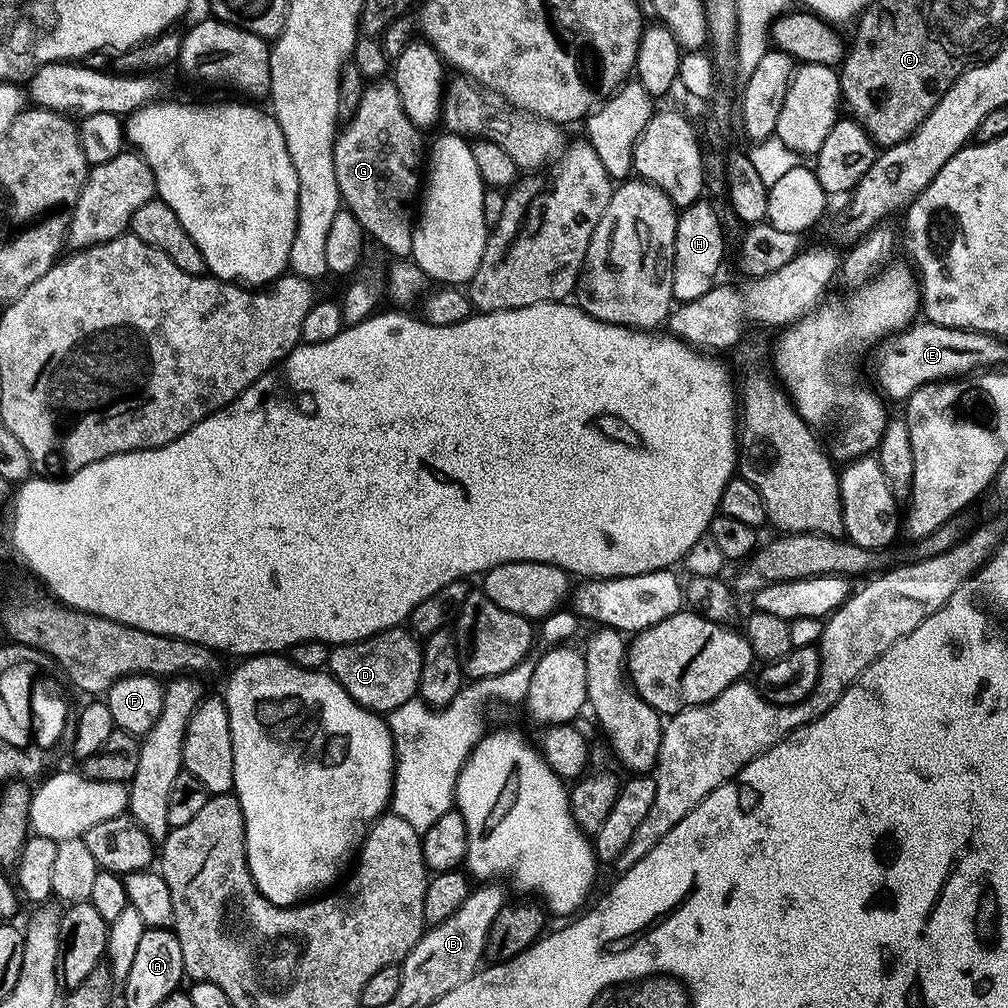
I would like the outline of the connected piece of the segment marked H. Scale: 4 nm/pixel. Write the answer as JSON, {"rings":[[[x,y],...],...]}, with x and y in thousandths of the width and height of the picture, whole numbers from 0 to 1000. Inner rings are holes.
{"rings":[[[695,196],[672,213],[667,253],[667,295],[674,301],[688,299],[709,283],[718,256],[720,240],[713,212],[701,197]]]}

